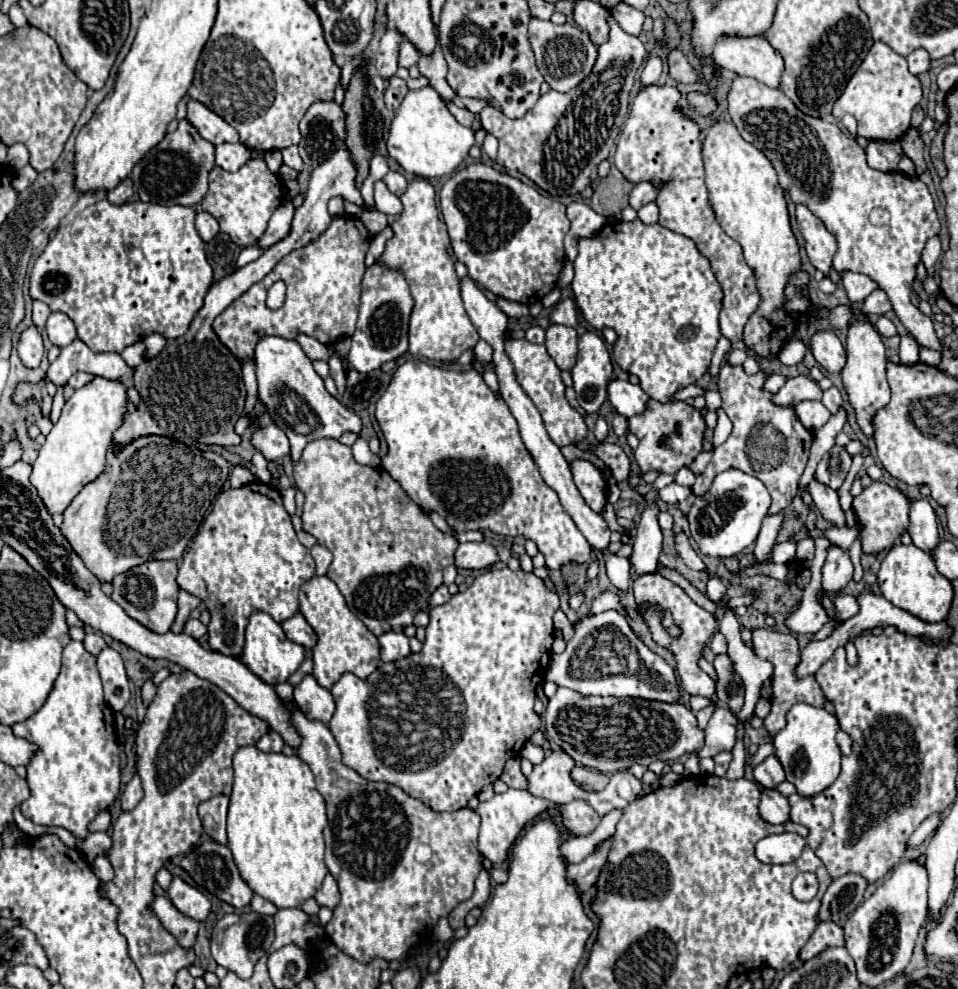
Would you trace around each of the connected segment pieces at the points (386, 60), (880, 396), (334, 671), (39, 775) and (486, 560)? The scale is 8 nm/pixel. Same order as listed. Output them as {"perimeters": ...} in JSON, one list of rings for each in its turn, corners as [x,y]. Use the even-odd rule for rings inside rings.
{"perimeters":[[[[387,29],[379,41],[379,51],[375,53],[375,67],[387,79],[391,79],[399,67],[397,59],[399,59],[401,41],[403,41],[403,35],[397,29]]],[[[855,319],[849,325],[847,331],[847,363],[841,371],[843,377],[843,385],[849,393],[849,401],[855,407],[857,413],[857,421],[863,429],[865,435],[873,435],[873,427],[871,427],[871,417],[873,413],[889,403],[889,385],[885,379],[885,365],[887,365],[887,357],[885,357],[885,345],[881,341],[881,335],[875,331],[873,323],[869,323],[867,319]]],[[[313,577],[301,585],[299,593],[299,611],[307,623],[317,633],[319,641],[313,647],[313,675],[319,685],[331,689],[331,685],[343,675],[353,673],[359,679],[367,679],[379,665],[379,641],[377,637],[359,621],[347,607],[339,587],[329,577]]],[[[71,641],[63,651],[63,667],[55,681],[45,705],[29,719],[15,723],[13,733],[33,741],[39,753],[27,765],[27,783],[31,797],[21,803],[21,811],[27,819],[45,827],[63,827],[79,841],[89,835],[89,823],[99,811],[107,809],[119,795],[119,743],[115,733],[113,709],[103,701],[103,687],[95,669],[95,657],[85,651],[81,641]]],[[[461,543],[455,551],[455,565],[459,569],[485,569],[499,561],[499,555],[489,543]]]]}

